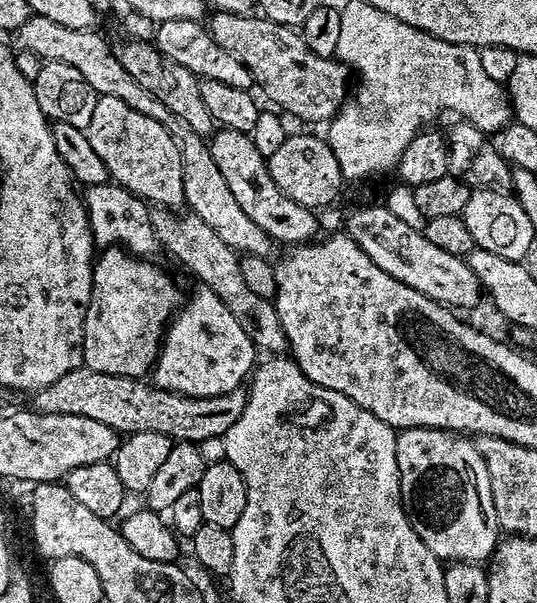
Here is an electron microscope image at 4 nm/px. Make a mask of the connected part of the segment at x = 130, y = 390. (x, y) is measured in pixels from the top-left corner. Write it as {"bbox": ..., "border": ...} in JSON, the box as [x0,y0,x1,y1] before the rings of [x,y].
{"bbox":[31,366,248,445],"border":[[[81,366],[70,370],[70,374],[62,374],[58,382],[50,382],[50,386],[38,389],[31,400],[35,411],[94,418],[94,422],[110,426],[117,434],[154,430],[158,434],[166,434],[173,442],[188,440],[199,445],[206,438],[227,434],[230,426],[242,418],[248,393],[239,387],[217,396],[189,396],[171,388],[157,388],[155,383],[144,378],[102,374]]]}

